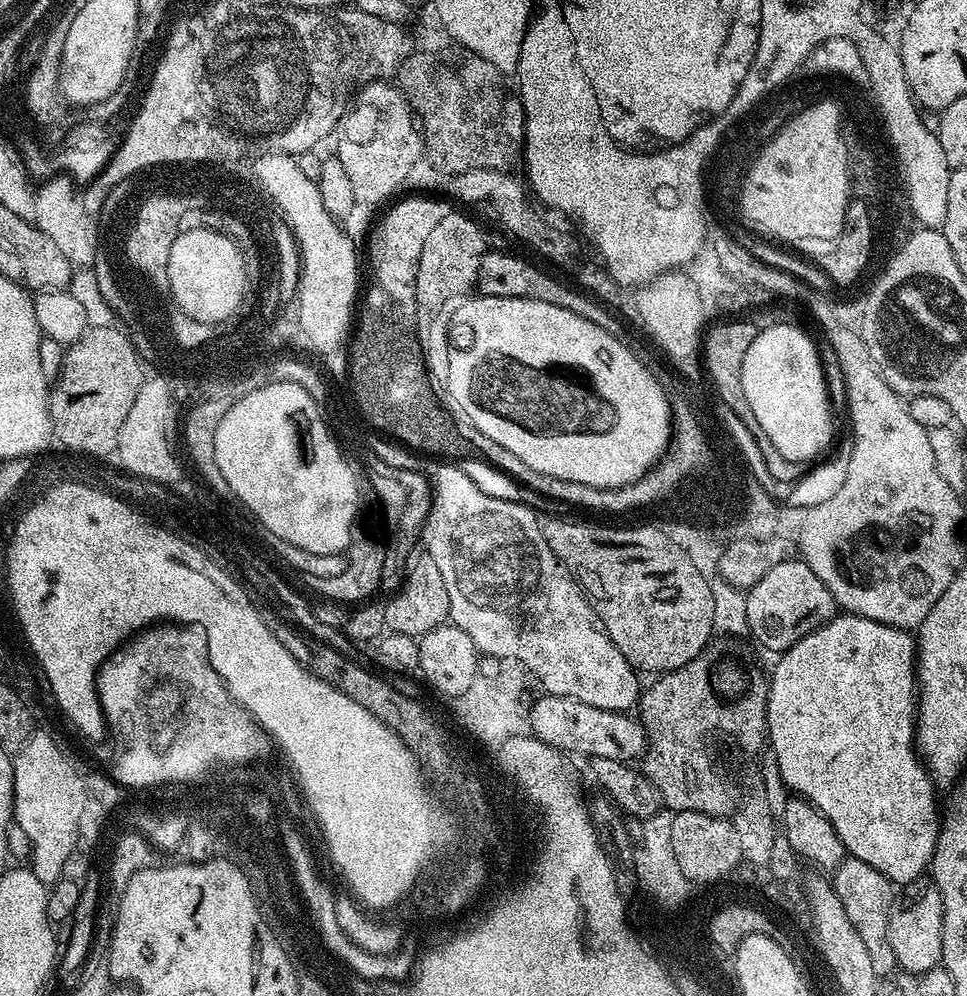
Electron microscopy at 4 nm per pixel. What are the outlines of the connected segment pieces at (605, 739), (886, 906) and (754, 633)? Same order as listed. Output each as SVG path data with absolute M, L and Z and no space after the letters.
M540 694L530 704L530 732L559 752L577 752L580 758L597 755L601 758L632 762L635 756L636 759L643 757L646 747L644 728L635 715L602 710L598 706L586 706L586 702L578 702L578 698L565 696Z
M848 856L834 869L831 881L832 889L836 891L842 902L842 910L846 910L846 918L850 918L854 930L858 930L866 950L870 950L874 970L884 972L887 976L893 975L898 965L894 958L894 950L890 950L890 918L894 907L892 881L886 878L886 874L878 874L874 866L866 866L866 862L853 856Z
M799 558L779 562L762 575L758 582L746 592L746 622L751 639L756 639L764 648L775 654L783 654L806 634L821 628L837 615L836 599L826 590L822 578L810 570L810 566Z

